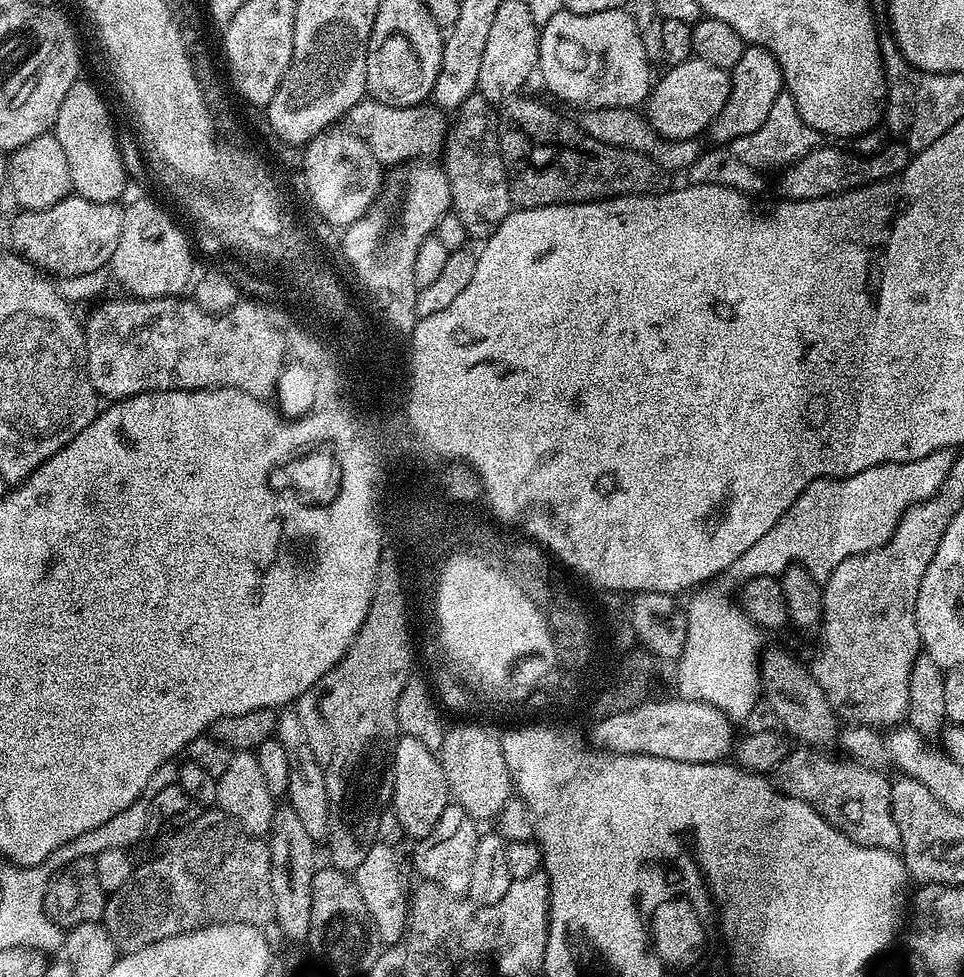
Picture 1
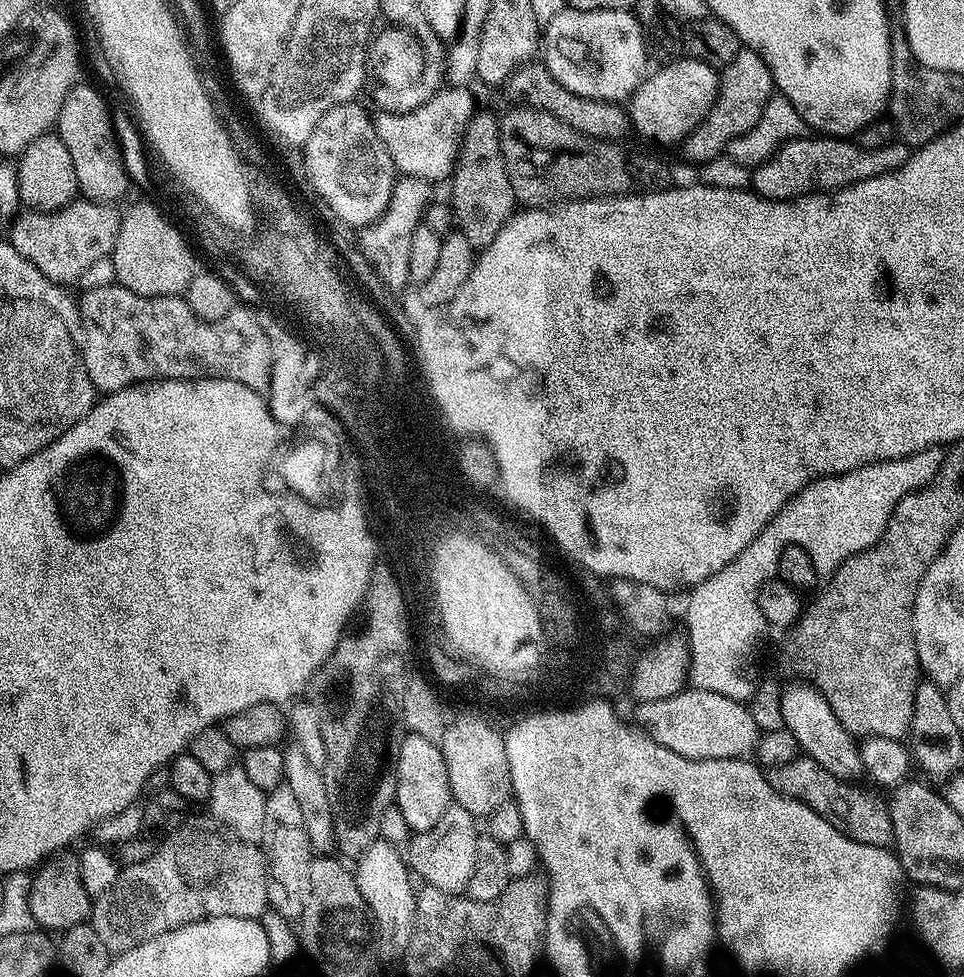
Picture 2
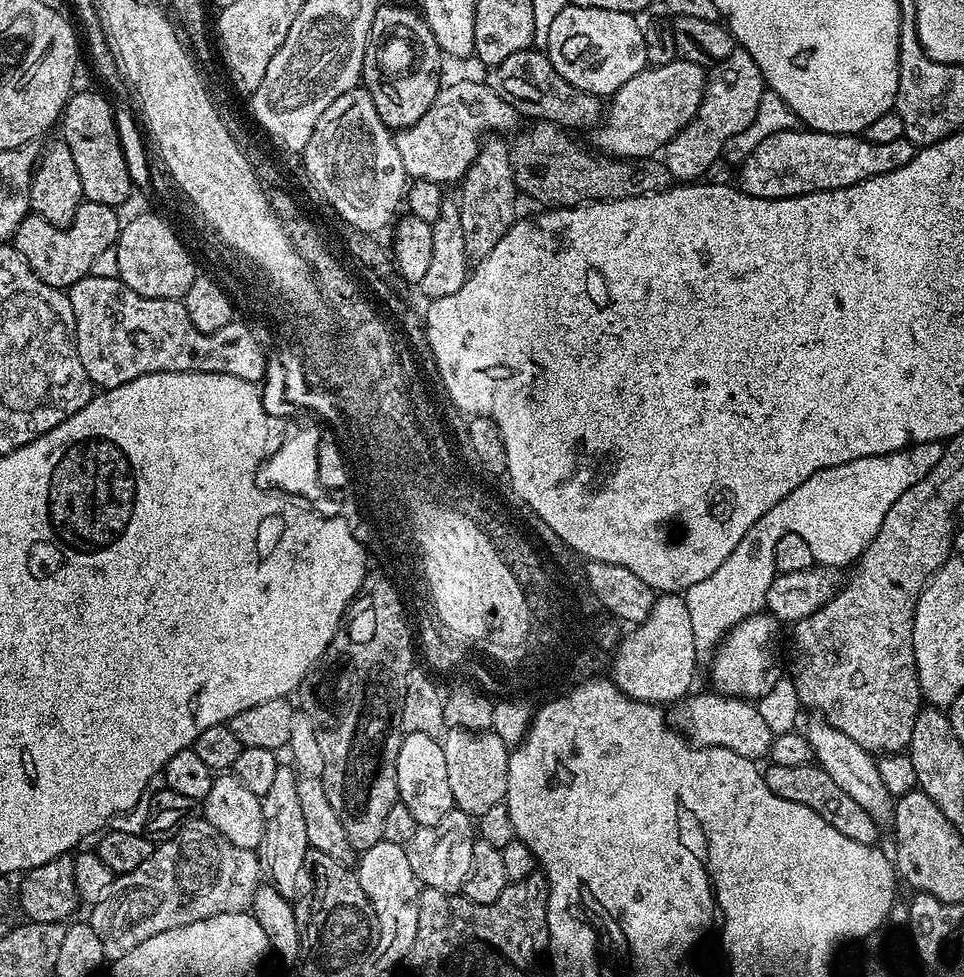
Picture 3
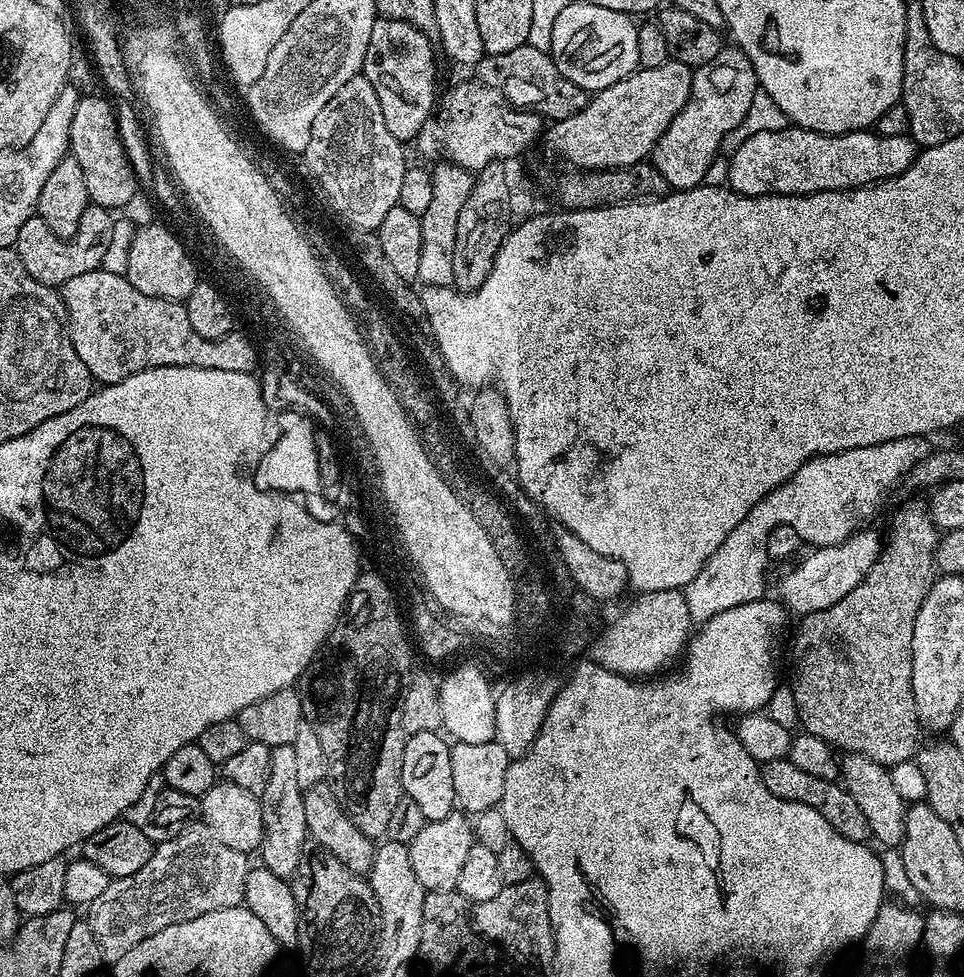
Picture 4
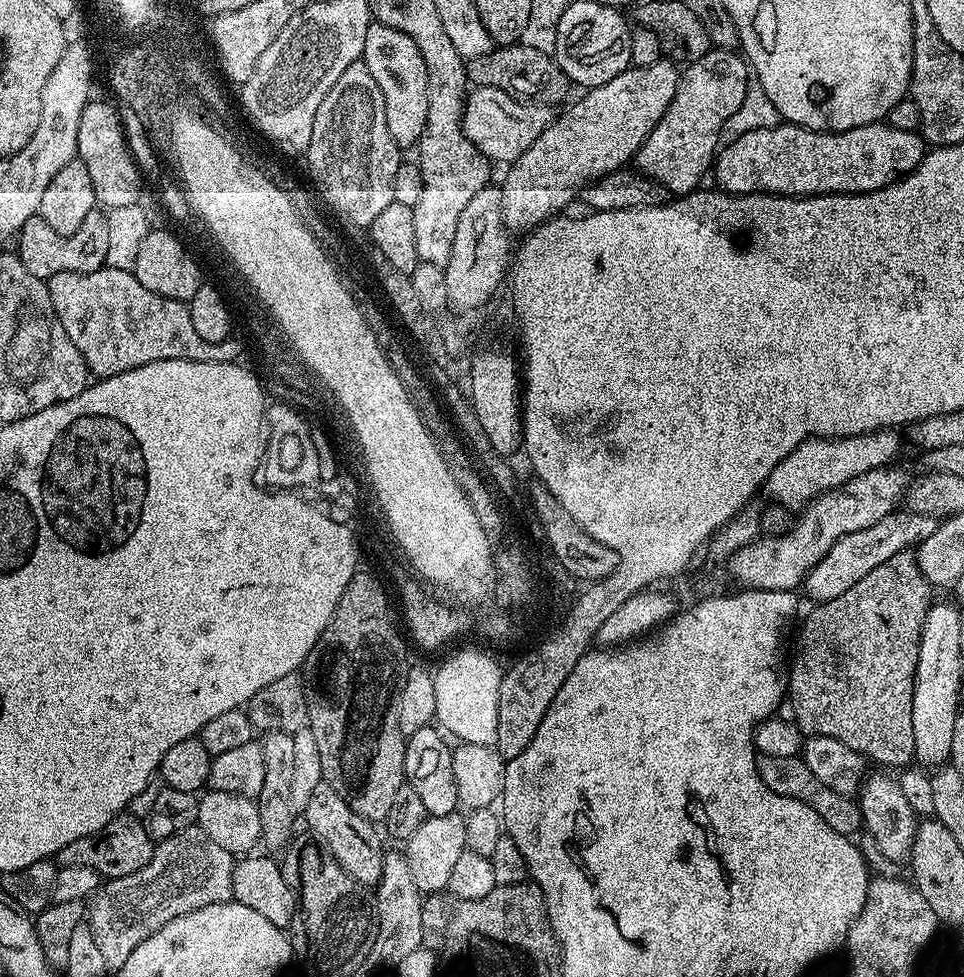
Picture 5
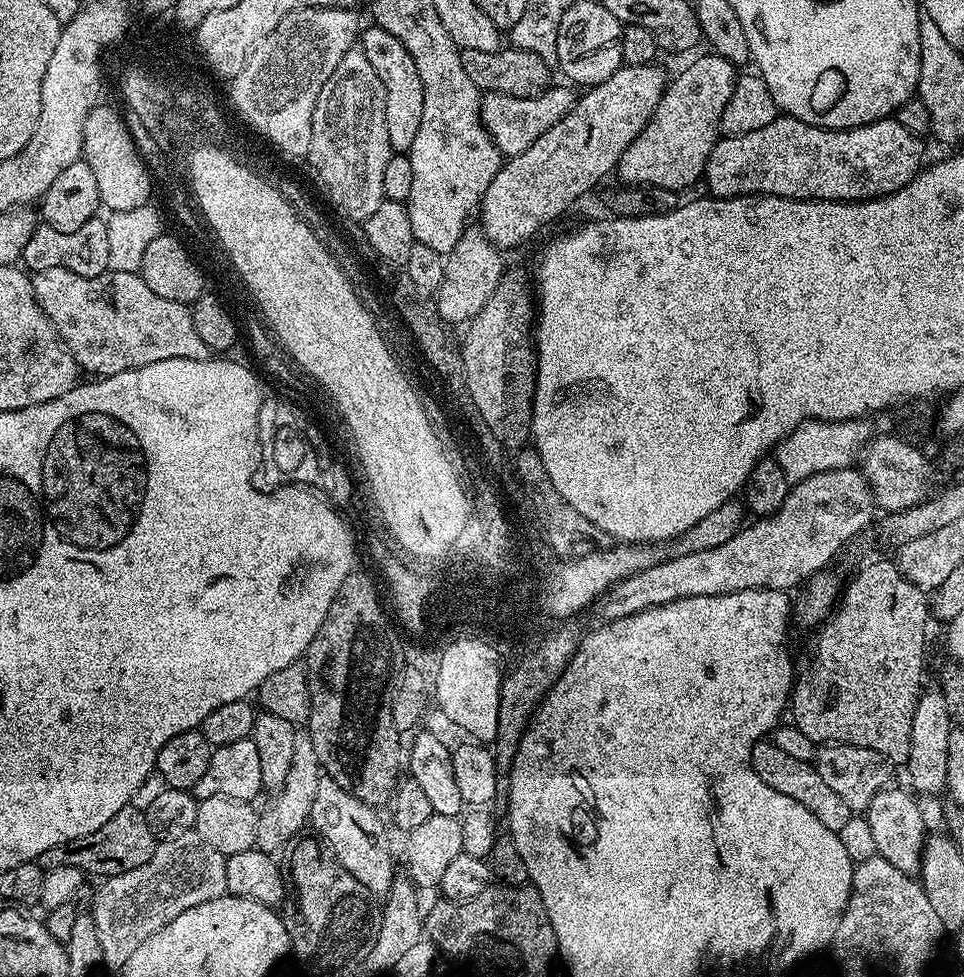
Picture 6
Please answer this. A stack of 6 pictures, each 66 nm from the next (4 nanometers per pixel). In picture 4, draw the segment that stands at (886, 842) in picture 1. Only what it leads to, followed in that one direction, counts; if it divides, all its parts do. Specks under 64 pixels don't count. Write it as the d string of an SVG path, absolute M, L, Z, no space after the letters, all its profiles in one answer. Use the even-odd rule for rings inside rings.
M787 758L766 762L762 765L760 773L762 782L766 782L766 790L770 790L770 794L790 802L802 802L802 806L814 806L814 810L818 810L818 814L822 814L822 818L826 818L826 822L830 822L830 826L834 826L834 830L838 830L842 838L850 838L863 844L871 837L872 831L866 822L866 814L862 814L858 802L850 798L843 783L814 778L814 774L806 774L806 770L794 766L794 762L790 762Z

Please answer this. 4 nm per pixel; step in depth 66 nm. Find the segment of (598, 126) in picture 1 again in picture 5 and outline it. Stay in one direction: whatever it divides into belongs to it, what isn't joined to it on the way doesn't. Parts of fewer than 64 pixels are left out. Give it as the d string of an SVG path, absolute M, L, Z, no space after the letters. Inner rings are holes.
M522 42L493 47L490 54L467 61L466 67L469 81L481 88L497 88L525 101L549 106L563 105L569 99L569 78L557 66L555 59L549 53L534 50L534 46L526 46Z

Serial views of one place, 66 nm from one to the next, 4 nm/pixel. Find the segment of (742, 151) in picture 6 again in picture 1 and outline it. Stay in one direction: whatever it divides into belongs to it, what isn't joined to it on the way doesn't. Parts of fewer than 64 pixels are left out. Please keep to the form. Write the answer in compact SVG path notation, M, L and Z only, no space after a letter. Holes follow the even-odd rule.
M890 142L881 152L867 158L848 150L843 152L840 148L819 146L783 169L779 195L785 200L817 200L823 196L834 196L869 181L888 180L906 170L909 159L909 149L899 142Z

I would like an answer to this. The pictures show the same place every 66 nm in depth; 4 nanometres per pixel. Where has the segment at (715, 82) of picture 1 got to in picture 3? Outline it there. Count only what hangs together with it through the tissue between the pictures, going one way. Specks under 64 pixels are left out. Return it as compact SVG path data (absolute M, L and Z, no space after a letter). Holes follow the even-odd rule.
M679 58L671 60L668 64L646 66L626 86L622 86L610 97L610 107L605 111L601 121L591 129L591 147L604 154L611 154L621 160L642 160L657 155L684 129L698 114L700 103L704 97L706 83L706 68L703 64L686 62Z

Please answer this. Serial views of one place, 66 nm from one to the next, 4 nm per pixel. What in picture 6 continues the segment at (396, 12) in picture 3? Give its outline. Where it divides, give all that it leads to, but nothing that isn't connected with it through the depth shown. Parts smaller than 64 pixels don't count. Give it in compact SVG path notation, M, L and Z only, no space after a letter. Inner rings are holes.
M365 27L358 44L366 58L370 58L370 66L378 70L382 86L386 86L386 134L390 134L392 151L407 154L414 146L418 126L422 126L422 78L418 78L418 66L414 66L414 58L410 58L406 46L402 46L394 34L386 34L381 28Z

